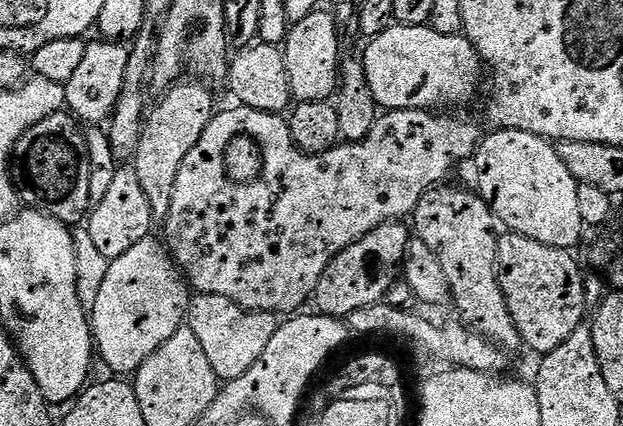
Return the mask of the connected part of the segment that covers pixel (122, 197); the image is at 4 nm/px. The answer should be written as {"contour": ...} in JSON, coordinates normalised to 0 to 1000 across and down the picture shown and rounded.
{"contour":[[[193,390],[185,397],[183,411],[186,415],[175,427],[167,462],[156,479],[152,472],[151,486],[138,509],[141,563],[167,615],[188,610],[191,601],[202,596],[202,587],[209,587],[209,577],[215,577],[225,563],[239,561],[238,533],[246,533],[247,526],[238,467],[225,441],[217,401],[205,397],[204,404]]]}

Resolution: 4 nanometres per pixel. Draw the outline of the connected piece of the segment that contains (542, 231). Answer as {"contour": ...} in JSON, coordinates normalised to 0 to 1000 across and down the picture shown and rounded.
{"contour":[[[823,300],[790,305],[785,319],[782,312],[772,326],[761,359],[762,376],[766,432],[762,439],[767,444],[767,458],[783,477],[791,509],[815,533],[811,538],[817,547],[843,554],[857,568],[870,568],[884,582],[923,585],[931,552],[941,542],[937,514],[928,493],[928,434],[881,331],[872,319],[859,319]]]}

